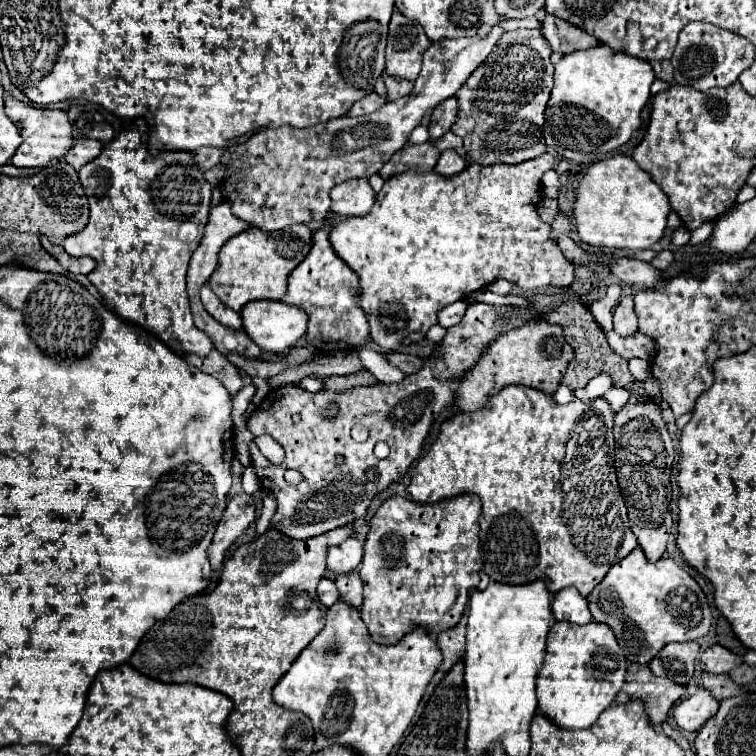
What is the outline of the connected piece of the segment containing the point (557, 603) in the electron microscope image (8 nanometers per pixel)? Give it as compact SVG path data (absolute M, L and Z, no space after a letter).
M564 588L554 596L552 614L558 622L572 622L572 624L588 624L592 622L592 614L588 610L588 600L578 594L576 588Z

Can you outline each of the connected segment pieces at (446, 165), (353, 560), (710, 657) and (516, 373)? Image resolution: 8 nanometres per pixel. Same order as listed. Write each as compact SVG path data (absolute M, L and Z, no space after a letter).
M444 150L440 154L440 160L436 164L436 174L444 176L444 178L452 178L456 174L460 174L460 170L466 168L466 160L462 156L458 156L454 150Z
M348 538L340 546L330 548L328 552L328 570L338 574L350 574L358 568L362 560L362 542L356 538Z
M714 644L700 654L702 670L710 672L710 674L726 674L732 668L740 666L740 662L742 662L742 658L738 654L732 654L730 650L722 648L720 644Z
M530 320L522 328L500 334L492 346L488 346L488 350L480 356L480 362L462 376L454 406L458 406L458 412L462 414L480 410L494 392L510 384L524 384L544 394L554 394L572 356L574 350L564 340L562 326L548 324L544 320Z

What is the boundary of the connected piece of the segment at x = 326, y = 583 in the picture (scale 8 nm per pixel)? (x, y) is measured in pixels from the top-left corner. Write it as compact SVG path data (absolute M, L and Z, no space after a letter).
M324 578L324 580L318 584L316 592L318 592L320 602L322 602L326 608L330 608L332 604L338 602L338 590L336 590L336 584L334 584L332 580L328 580L328 578Z

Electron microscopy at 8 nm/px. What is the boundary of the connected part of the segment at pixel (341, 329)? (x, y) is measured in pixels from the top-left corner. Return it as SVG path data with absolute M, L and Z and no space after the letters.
M328 222L322 230L314 232L314 244L312 250L308 252L308 256L304 258L304 262L300 266L296 266L296 270L292 270L292 274L288 276L288 290L284 294L284 302L302 308L308 314L308 330L306 330L306 340L308 346L314 352L320 354L330 354L336 350L348 350L355 346L362 346L368 342L368 320L364 316L364 312L360 310L360 306L356 304L358 300L358 276L334 254L328 234L332 230L332 224Z

